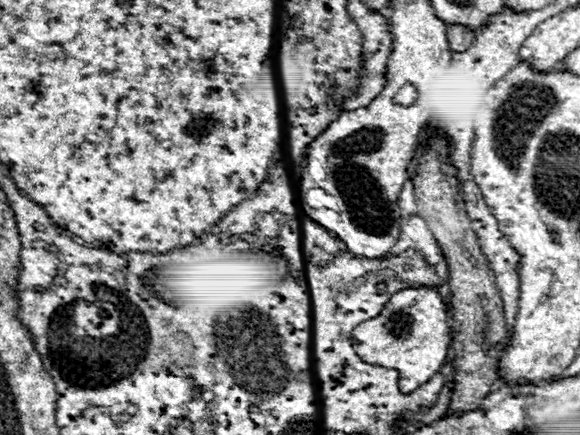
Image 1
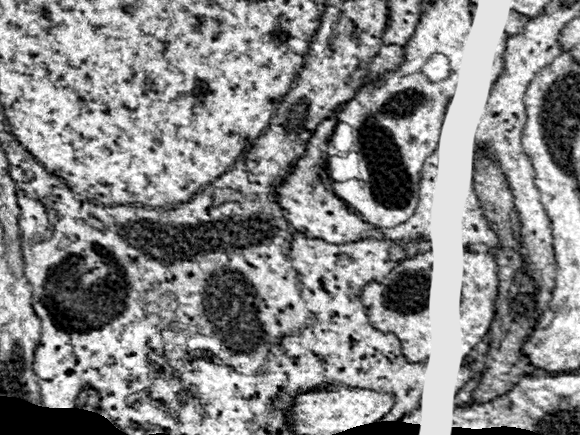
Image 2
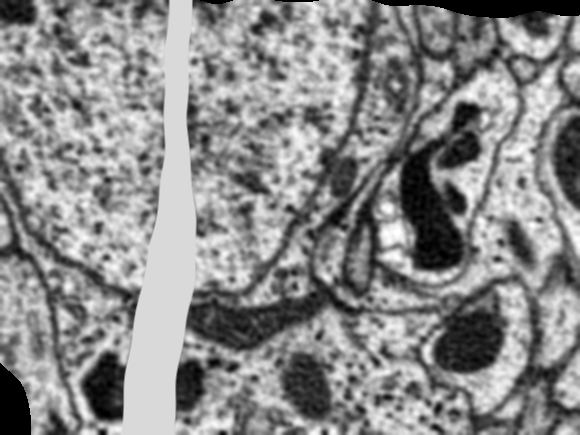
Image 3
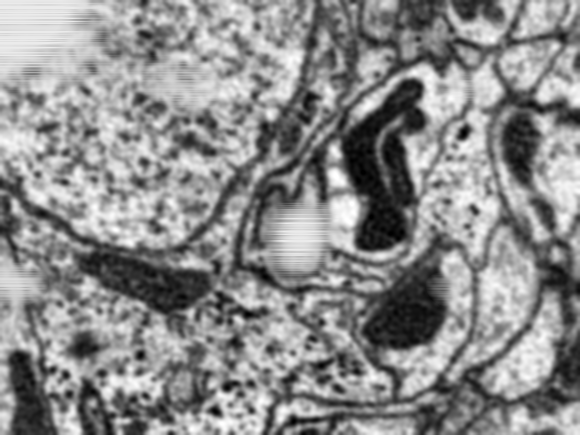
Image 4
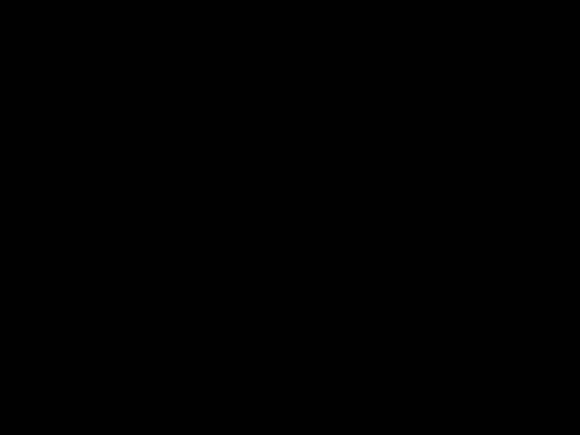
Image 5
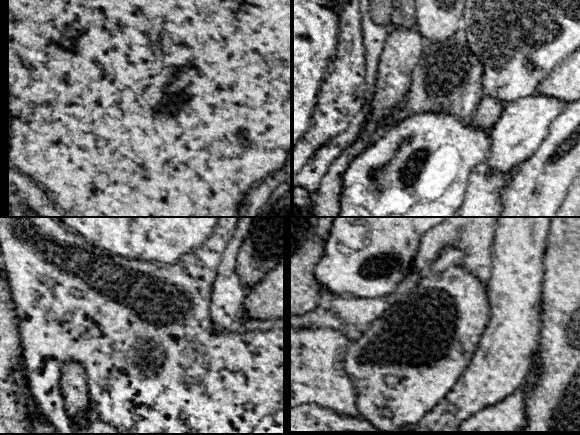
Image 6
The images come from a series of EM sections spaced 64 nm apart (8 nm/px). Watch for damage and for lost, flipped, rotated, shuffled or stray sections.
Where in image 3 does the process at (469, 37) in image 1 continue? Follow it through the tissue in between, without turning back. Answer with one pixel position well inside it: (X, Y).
(526, 72)

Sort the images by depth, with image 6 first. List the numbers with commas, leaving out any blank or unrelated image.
6, 4, 3, 2, 1

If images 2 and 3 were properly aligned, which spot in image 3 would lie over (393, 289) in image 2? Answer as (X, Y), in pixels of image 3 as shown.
(454, 344)

